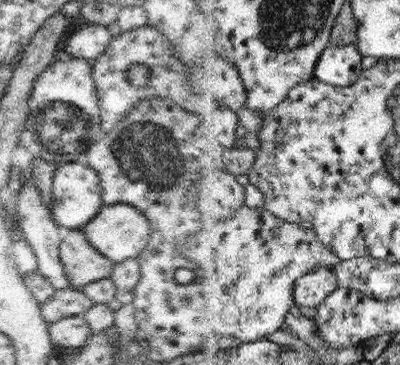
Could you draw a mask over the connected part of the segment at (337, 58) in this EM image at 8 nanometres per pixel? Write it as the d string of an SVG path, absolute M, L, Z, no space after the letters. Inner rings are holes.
M357 44L332 45L322 54L315 78L335 86L350 87L360 80L363 72L363 54Z

